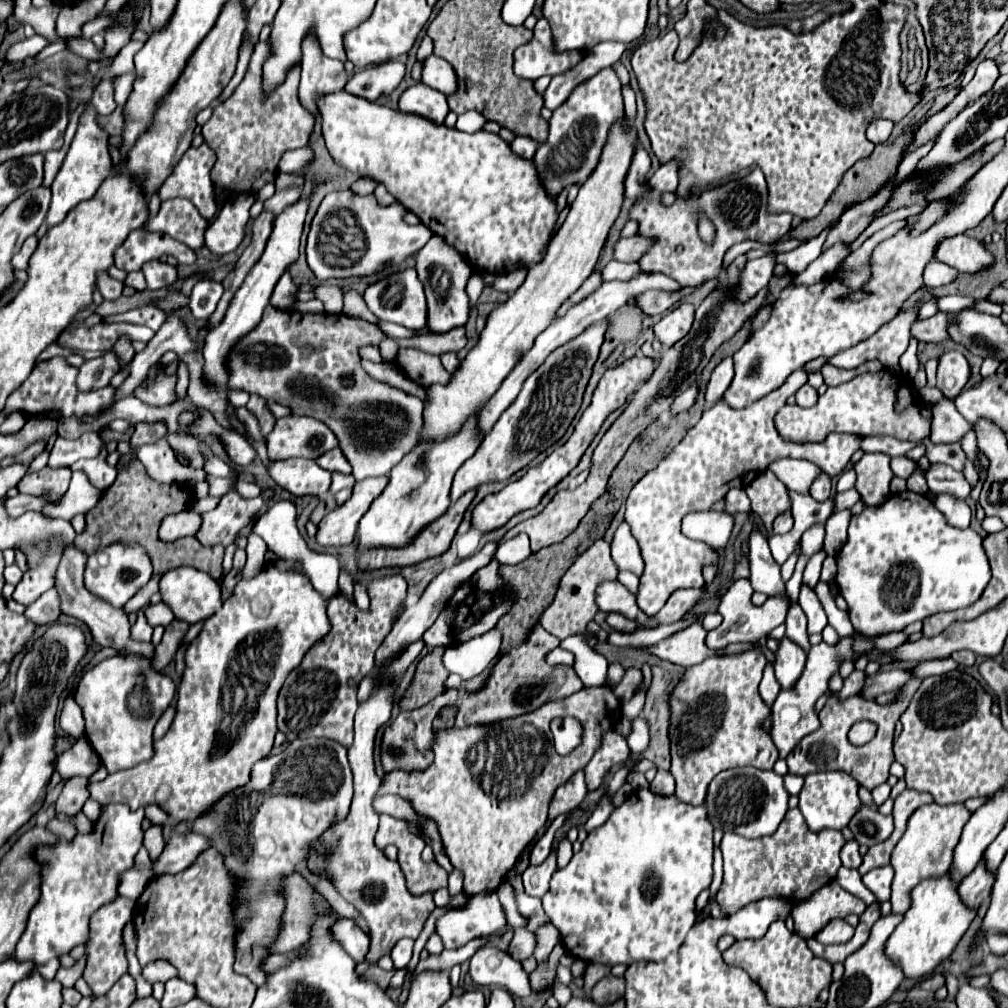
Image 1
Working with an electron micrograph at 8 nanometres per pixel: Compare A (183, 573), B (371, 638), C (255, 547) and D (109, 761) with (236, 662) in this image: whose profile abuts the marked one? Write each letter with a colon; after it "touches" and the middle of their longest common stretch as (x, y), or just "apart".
A: touches (217, 612)
B: touches (299, 664)
C: touches (255, 576)
D: touches (137, 764)

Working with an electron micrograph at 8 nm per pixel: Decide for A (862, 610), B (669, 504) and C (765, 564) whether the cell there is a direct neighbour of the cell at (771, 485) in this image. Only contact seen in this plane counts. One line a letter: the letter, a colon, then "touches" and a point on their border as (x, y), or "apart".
A: apart
B: touches (756, 476)
C: touches (759, 521)

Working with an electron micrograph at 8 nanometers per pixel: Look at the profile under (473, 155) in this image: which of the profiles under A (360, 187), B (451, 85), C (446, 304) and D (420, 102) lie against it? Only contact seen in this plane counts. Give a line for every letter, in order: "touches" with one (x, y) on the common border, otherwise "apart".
A: touches (370, 178)
B: apart
C: touches (455, 250)
D: touches (421, 115)

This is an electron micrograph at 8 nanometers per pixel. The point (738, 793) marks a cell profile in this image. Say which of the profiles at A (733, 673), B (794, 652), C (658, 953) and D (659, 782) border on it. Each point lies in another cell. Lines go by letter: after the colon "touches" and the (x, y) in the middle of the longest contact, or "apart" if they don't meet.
A: touches (732, 767)
B: apart
C: touches (707, 816)
D: apart

